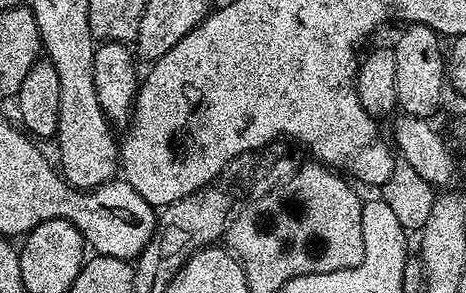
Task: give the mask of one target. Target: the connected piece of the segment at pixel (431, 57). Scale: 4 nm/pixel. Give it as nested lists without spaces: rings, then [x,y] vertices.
[[[409,24],[408,29],[394,42],[396,58],[394,67],[398,67],[396,86],[397,106],[407,116],[431,118],[435,109],[441,108],[446,88],[446,49],[440,46],[441,34],[435,33],[425,25]]]

